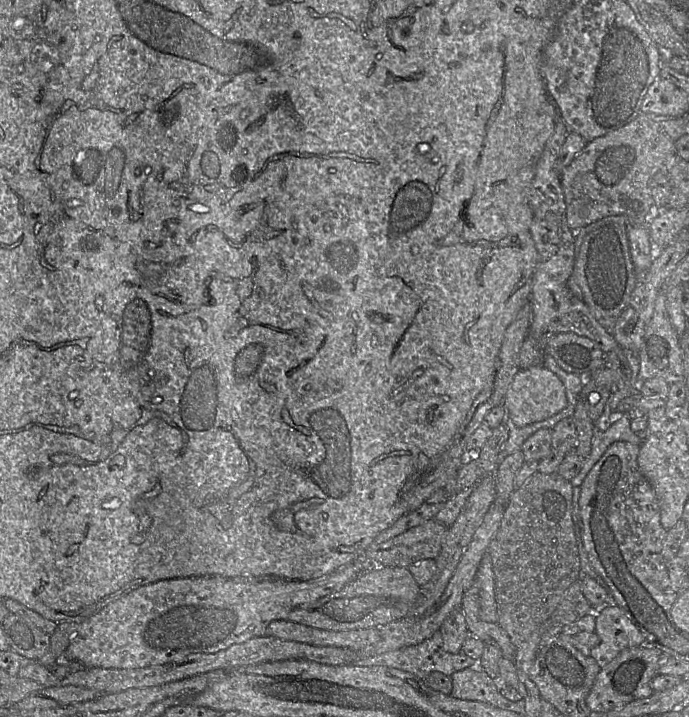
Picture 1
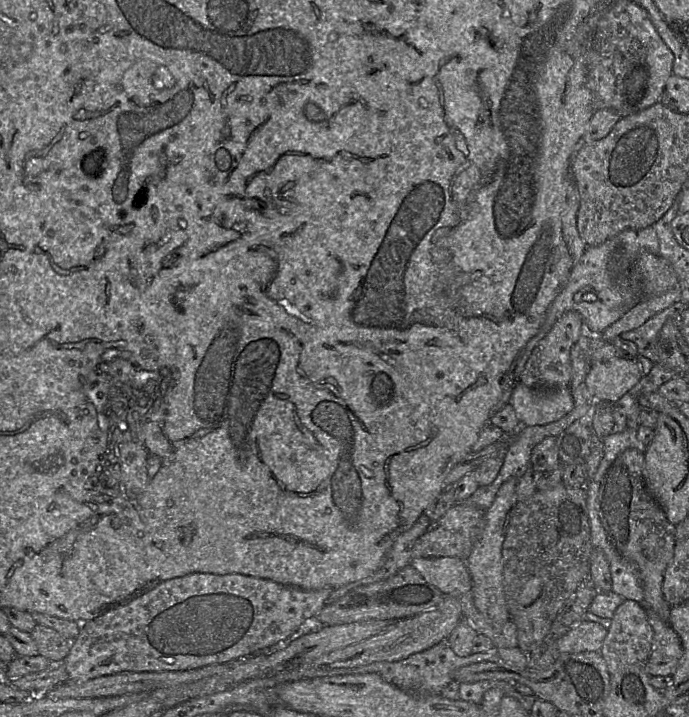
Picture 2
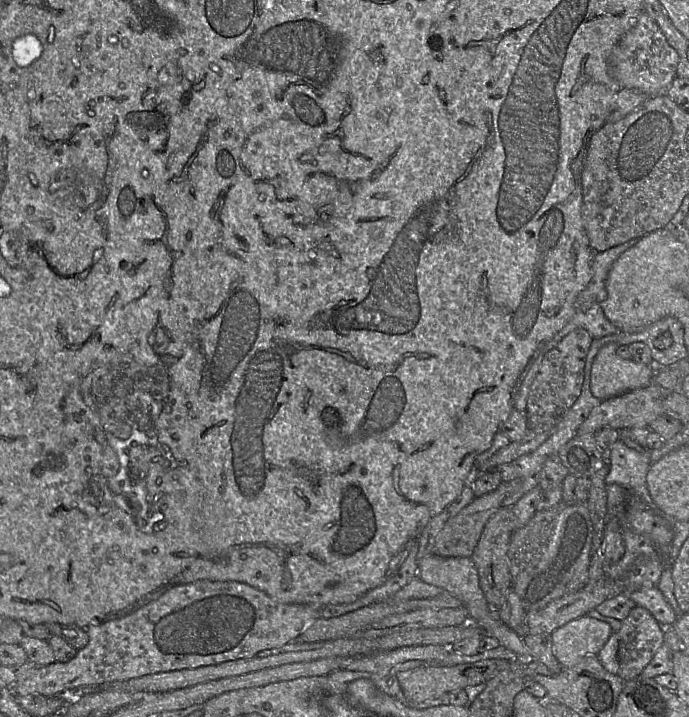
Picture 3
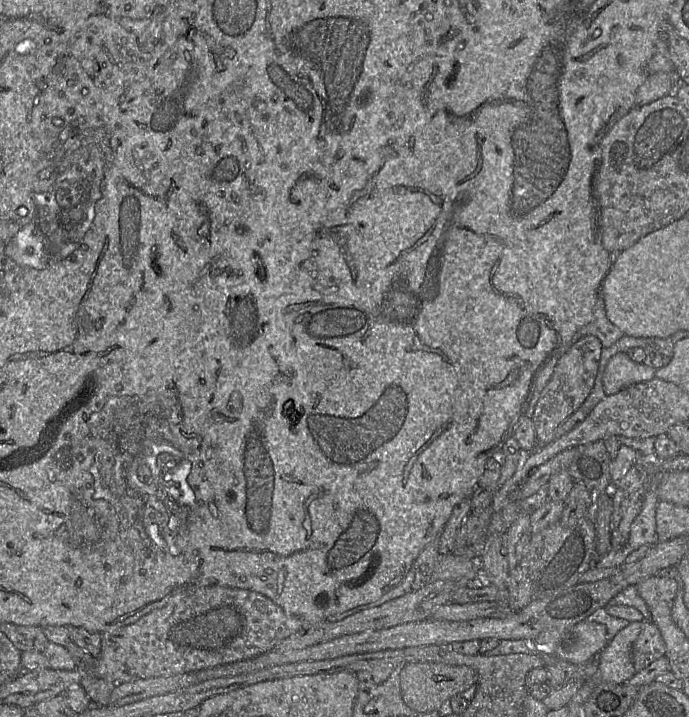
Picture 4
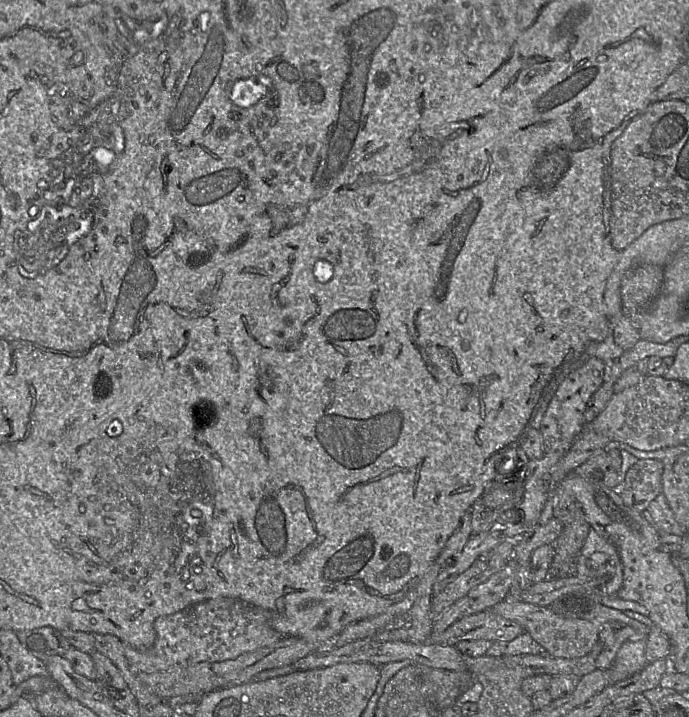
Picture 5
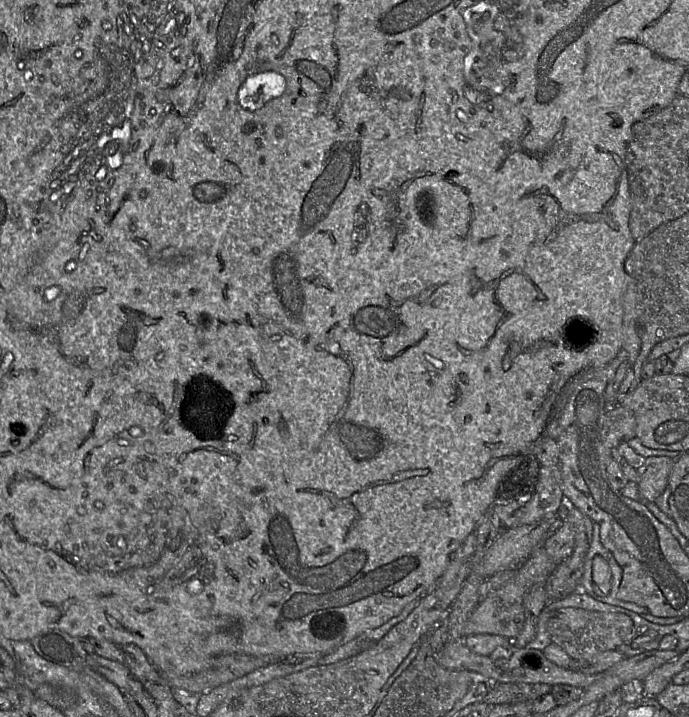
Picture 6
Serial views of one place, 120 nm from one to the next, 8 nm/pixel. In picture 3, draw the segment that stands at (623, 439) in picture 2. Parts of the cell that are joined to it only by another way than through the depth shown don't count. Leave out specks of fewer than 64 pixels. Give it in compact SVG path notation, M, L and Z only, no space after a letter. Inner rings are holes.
M619 439L610 448L609 457L606 485L622 484L648 502L651 497L646 486L646 474L651 465L650 454L640 453Z

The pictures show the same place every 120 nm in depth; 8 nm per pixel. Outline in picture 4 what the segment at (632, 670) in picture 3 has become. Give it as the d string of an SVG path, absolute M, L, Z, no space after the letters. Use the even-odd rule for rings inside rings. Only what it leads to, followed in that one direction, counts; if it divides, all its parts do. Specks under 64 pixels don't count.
M651 620L642 621L642 630L632 646L632 662L637 672L666 655L666 645L659 628Z

